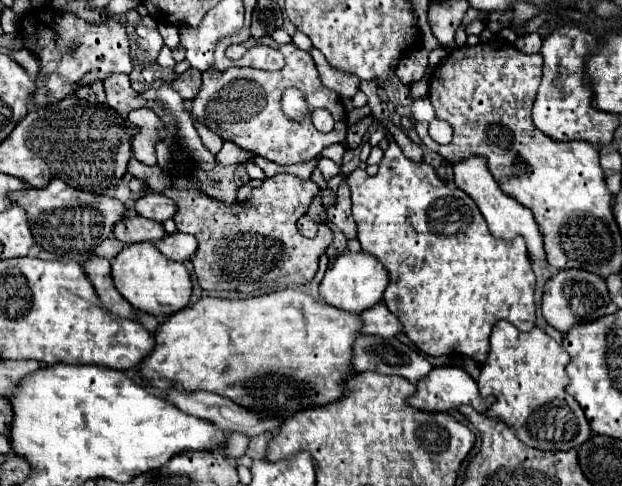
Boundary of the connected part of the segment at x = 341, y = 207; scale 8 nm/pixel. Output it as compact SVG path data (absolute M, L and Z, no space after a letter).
M345 181L340 184L336 195L336 204L328 208L328 222L334 222L348 240L358 238L356 222L350 214L350 196L348 196L348 186Z

